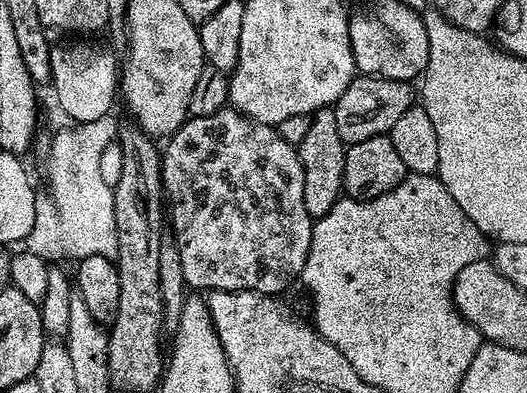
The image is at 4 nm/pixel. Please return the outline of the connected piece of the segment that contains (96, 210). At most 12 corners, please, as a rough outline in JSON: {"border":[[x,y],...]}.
{"border":[[114,115],[53,138],[51,199],[36,199],[26,251],[119,255],[103,156]]}

